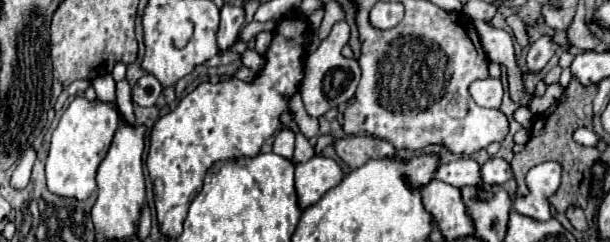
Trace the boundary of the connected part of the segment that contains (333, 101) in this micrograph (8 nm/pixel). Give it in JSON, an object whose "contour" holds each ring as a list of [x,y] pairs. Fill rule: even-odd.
{"contour":[[[339,20],[331,28],[331,34],[321,42],[317,52],[313,52],[305,62],[305,80],[301,82],[301,94],[303,94],[305,110],[311,118],[319,118],[327,110],[349,102],[355,94],[361,70],[357,60],[341,56],[341,48],[345,46],[347,40],[349,40],[349,26],[345,20]]]}

